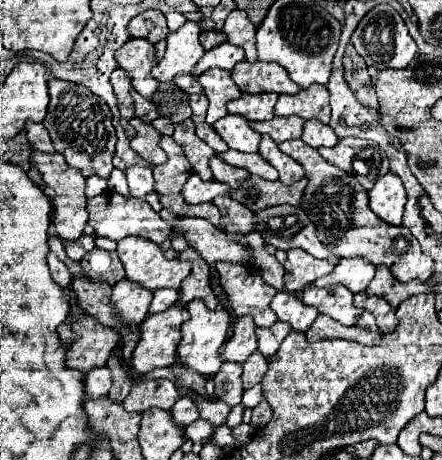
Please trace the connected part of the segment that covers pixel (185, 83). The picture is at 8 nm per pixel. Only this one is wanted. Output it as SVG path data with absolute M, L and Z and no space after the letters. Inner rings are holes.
M181 73L181 75L177 75L177 77L173 79L173 83L175 83L179 89L183 89L185 93L201 93L201 91L203 91L203 87L197 83L197 79L195 79L191 73Z

